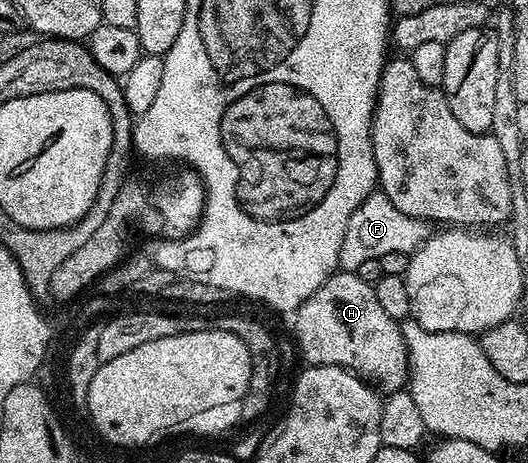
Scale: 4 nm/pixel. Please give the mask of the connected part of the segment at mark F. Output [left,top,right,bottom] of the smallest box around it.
[339,192,428,272]

